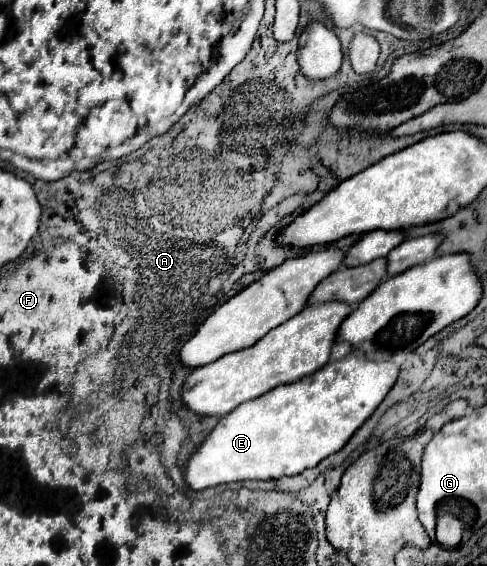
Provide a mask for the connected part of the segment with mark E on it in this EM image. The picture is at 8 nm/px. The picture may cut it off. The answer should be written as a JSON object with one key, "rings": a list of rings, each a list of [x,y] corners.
{"rings":[[[350,352],[342,360],[328,362],[324,368],[298,382],[276,386],[260,398],[240,404],[234,412],[220,418],[218,426],[210,432],[198,452],[190,458],[186,466],[186,482],[192,490],[204,490],[228,482],[274,480],[280,476],[294,476],[302,470],[314,468],[324,458],[338,452],[352,438],[352,434],[372,416],[372,412],[380,406],[380,402],[396,384],[398,372],[400,368],[394,362],[368,360]]]}

